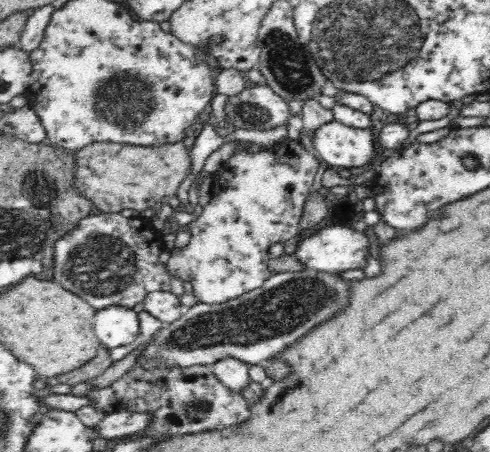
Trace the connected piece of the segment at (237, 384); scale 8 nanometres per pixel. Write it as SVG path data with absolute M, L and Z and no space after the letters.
M224 358L212 364L212 371L216 378L234 394L242 394L252 382L248 369L250 363L242 362L237 358Z

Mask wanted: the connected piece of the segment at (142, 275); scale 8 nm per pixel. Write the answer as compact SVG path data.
M95 212L80 220L76 228L60 240L56 240L52 274L66 290L74 292L97 310L112 305L134 308L143 302L148 293L170 291L171 278L166 269L164 252L164 234L156 231L150 220L141 216L126 218L120 213Z

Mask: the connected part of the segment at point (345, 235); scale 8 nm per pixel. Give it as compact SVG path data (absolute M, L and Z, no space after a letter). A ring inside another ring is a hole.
M337 224L321 228L310 237L300 240L294 253L304 268L333 275L340 274L342 271L366 268L368 254L370 254L370 242L364 233L353 227L349 228Z

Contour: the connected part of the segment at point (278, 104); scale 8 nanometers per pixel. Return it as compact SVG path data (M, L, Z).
M249 84L240 94L228 96L224 115L233 130L238 128L246 128L246 130L272 130L272 128L286 126L286 124L293 123L294 121L298 122L296 118L292 118L292 112L290 112L287 101L276 94L276 91L271 86L266 84Z

